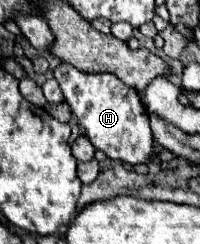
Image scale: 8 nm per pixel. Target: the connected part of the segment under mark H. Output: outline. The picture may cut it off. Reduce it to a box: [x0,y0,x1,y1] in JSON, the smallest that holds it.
[54,62,154,166]

